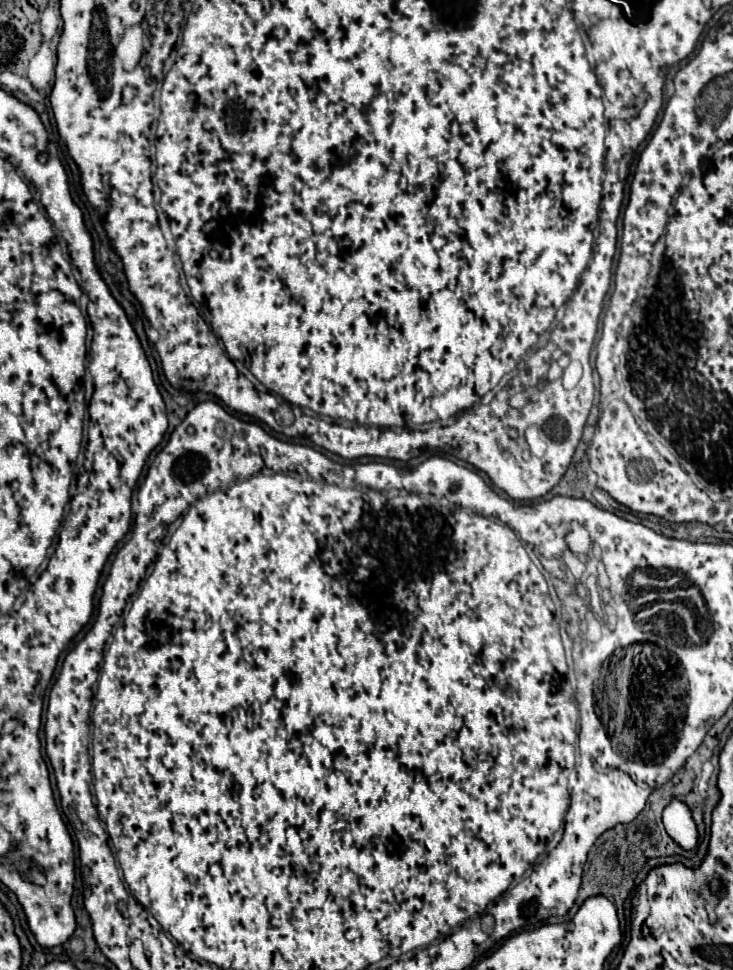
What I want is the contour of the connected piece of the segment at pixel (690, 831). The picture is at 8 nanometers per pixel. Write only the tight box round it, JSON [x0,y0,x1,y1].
[662,800,698,850]

